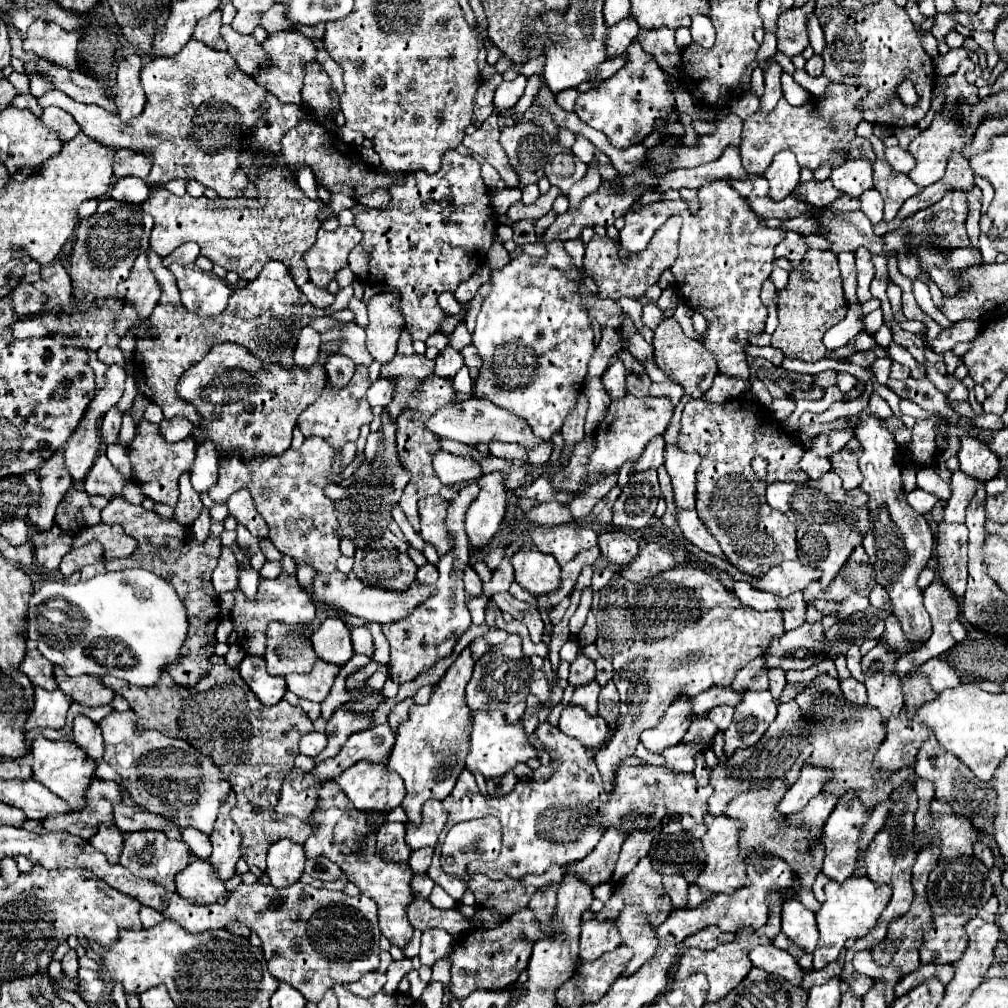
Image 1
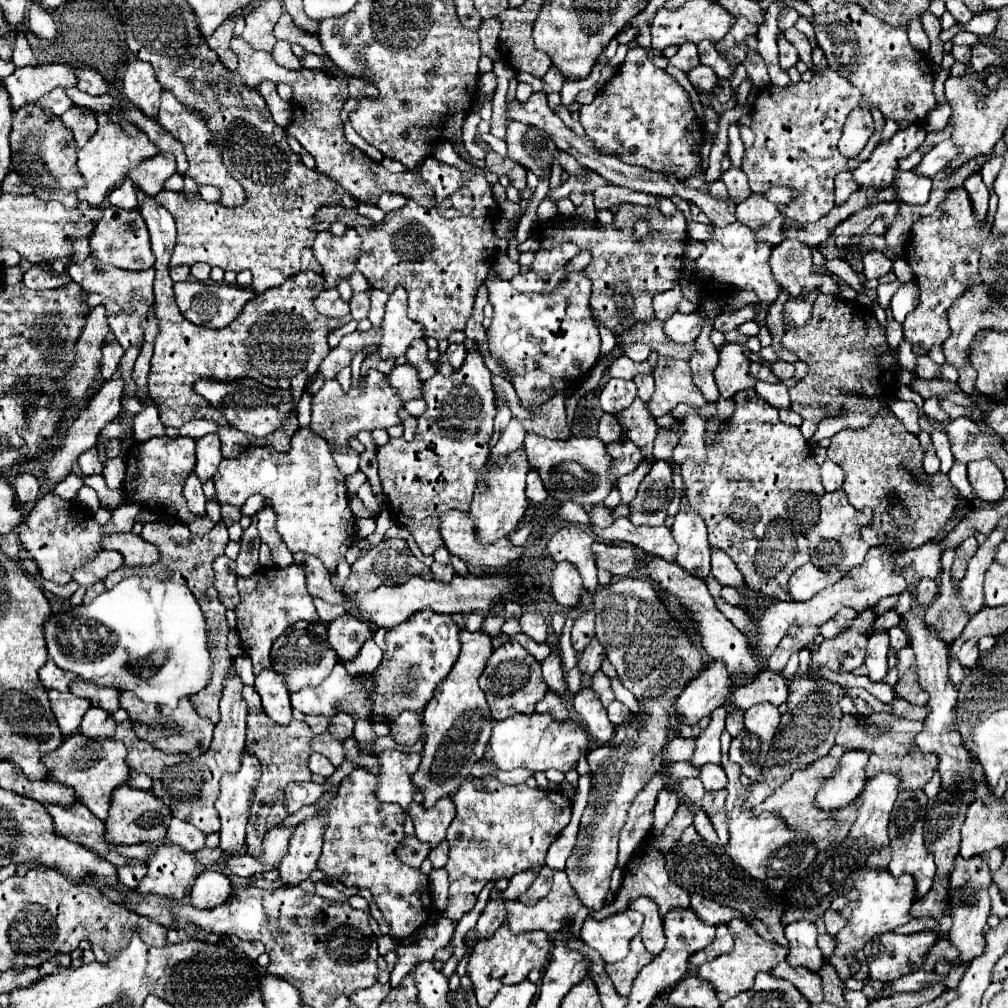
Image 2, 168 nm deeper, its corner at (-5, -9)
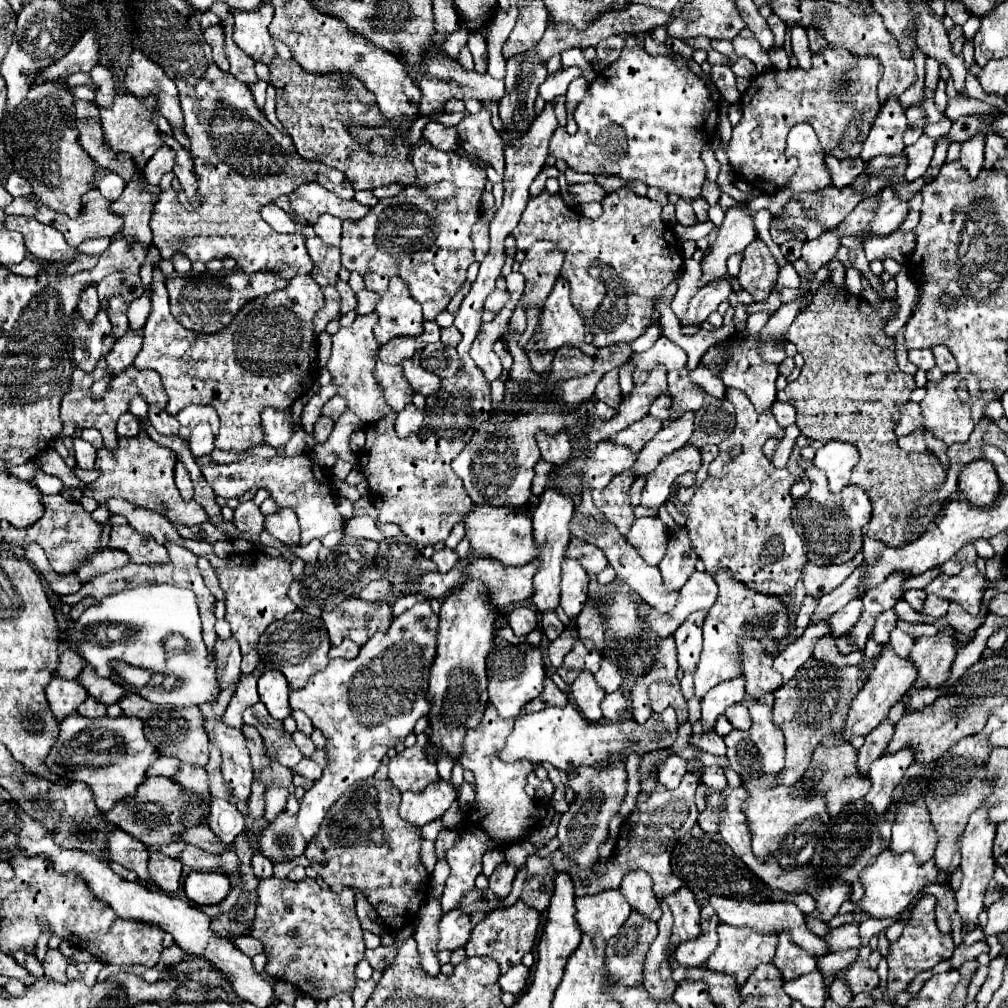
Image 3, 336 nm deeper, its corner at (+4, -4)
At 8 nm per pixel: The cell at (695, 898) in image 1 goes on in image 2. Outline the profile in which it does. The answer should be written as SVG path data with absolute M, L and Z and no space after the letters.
M740 919L730 921L728 929L730 929L732 939L734 939L734 949L730 953L724 953L722 957L716 957L714 961L710 961L710 963L706 963L706 965L702 965L698 969L698 977L710 981L716 987L720 1003L726 1003L728 999L736 997L738 993L752 989L754 977L756 977L758 971L770 971L770 969L774 969L788 955L788 947L782 947L778 943L774 945L772 941L764 941L750 925L746 925Z

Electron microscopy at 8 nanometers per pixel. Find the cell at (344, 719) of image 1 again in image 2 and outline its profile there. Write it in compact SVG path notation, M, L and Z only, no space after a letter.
M330 733L314 735L314 737L312 737L312 751L314 751L314 753L320 753L320 755L324 755L324 757L328 757L334 767L342 765L342 761L344 761L342 741L336 741Z

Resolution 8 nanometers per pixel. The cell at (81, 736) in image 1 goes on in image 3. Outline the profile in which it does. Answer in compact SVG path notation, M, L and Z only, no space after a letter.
M87 698L79 708L77 708L77 714L81 714L81 716L85 716L85 718L101 718L101 716L105 716L105 704L101 704L101 702L97 702L97 700L93 700L93 698Z

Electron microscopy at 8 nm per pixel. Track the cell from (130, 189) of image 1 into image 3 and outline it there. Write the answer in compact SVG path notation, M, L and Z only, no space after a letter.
M109 172L109 174L105 174L105 176L99 180L97 188L101 190L101 194L103 194L107 200L113 202L113 200L117 200L117 198L121 196L121 192L123 192L123 188L125 188L125 182L121 180L121 176Z

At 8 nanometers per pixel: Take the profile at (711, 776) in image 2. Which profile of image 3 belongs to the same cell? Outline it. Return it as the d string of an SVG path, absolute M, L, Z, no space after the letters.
M709 766L701 772L701 780L715 792L721 792L725 786L727 786L727 780L725 780L725 774L723 774L723 768L721 766Z

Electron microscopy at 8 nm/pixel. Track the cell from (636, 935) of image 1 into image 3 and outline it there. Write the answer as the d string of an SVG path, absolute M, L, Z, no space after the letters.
M629 872L623 882L621 882L621 894L629 900L629 904L645 914L649 920L659 920L661 918L661 906L659 900L655 898L653 890L651 890L653 882L645 872Z

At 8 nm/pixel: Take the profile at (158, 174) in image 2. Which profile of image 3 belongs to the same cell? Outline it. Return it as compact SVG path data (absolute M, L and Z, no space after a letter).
M163 144L163 146L153 154L153 158L147 162L147 166L143 168L143 178L145 178L145 182L147 182L147 184L159 184L161 176L163 176L165 172L169 172L169 170L173 168L173 164L175 164L175 152L173 152L169 146Z

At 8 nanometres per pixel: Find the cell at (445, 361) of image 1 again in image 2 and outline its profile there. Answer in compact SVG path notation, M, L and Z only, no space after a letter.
M450 343L448 345L448 351L446 351L446 357L448 357L448 361L450 361L450 365L454 369L460 369L460 365L462 365L462 361L466 357L464 343Z

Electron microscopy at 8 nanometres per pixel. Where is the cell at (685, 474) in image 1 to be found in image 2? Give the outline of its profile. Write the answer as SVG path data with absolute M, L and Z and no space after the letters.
M678 513L674 517L672 535L678 543L674 563L694 577L708 577L710 573L710 545L706 525L696 513Z

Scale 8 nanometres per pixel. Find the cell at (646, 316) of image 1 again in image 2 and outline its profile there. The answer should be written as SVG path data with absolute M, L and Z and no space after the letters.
M694 311L694 313L676 313L670 319L664 321L664 331L666 335L670 335L674 341L680 343L688 343L694 341L702 327L706 323L706 315L702 315L702 311Z

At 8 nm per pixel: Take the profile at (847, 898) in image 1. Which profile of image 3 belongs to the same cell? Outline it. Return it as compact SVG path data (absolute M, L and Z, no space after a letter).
M883 850L873 864L869 864L861 870L859 876L861 876L861 884L865 888L865 896L857 902L855 912L883 920L883 918L899 916L909 906L909 902L915 898L917 892L921 892L927 884L935 884L937 882L937 868L935 868L933 860L919 866L911 852L897 856L891 850Z

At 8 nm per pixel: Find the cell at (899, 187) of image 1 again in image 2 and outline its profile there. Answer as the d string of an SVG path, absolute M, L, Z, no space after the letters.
M898 171L896 173L896 193L908 205L924 205L930 195L932 179L918 175L914 171Z

